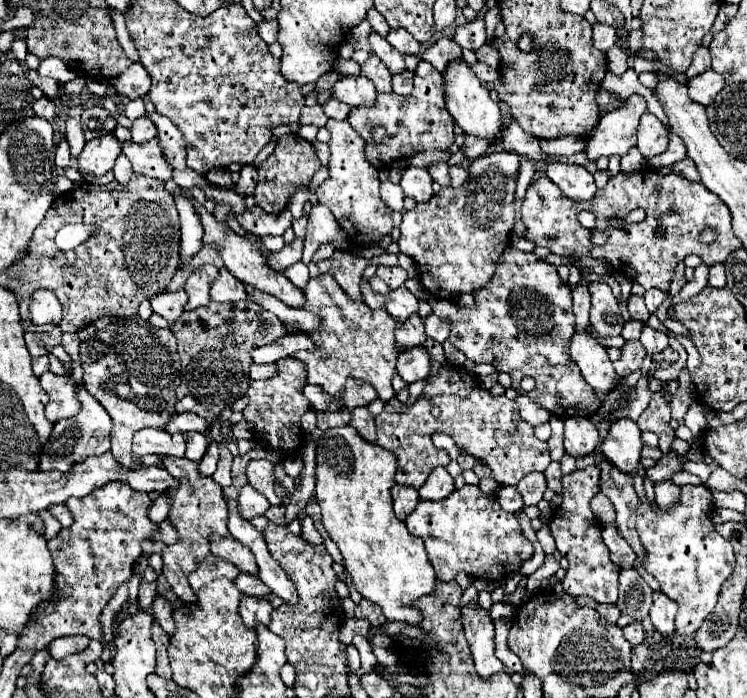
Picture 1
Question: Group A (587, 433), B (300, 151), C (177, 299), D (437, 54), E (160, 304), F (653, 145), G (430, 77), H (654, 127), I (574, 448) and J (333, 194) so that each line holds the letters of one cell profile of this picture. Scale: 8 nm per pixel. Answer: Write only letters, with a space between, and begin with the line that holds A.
A I
B
C E
D
F H
G
J

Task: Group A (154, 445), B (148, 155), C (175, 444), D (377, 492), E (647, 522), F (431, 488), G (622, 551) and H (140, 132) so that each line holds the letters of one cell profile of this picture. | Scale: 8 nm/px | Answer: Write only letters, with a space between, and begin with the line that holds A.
A C
B
D
E
F
G
H

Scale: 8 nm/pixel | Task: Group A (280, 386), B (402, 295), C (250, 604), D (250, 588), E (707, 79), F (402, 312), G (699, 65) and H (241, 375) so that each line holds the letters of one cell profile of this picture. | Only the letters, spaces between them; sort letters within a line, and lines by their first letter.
A
B F
C
D
E
G
H

